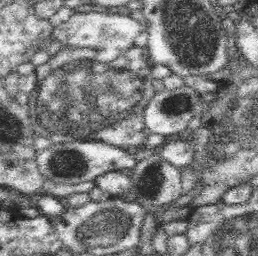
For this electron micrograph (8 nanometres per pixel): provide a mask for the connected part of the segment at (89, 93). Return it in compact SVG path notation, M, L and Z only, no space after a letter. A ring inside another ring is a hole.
M134 43L127 51L123 51L123 55L118 55L107 63L99 62L86 48L61 47L56 54L50 55L46 63L34 69L37 83L35 91L27 94L29 116L46 128L46 137L53 144L93 140L108 143L127 152L130 147L143 144L149 135L149 128L145 126L145 111L147 103L156 94L151 76L153 66L148 46L139 47L139 43Z

